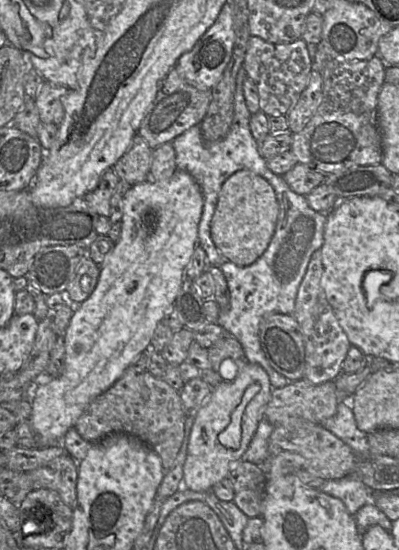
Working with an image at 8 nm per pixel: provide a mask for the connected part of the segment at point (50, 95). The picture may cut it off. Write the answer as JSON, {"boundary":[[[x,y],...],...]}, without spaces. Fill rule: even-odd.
{"boundary":[[[44,80],[35,98],[42,123],[52,123],[59,127],[65,115],[62,98],[68,91],[69,89],[66,86]]]}

